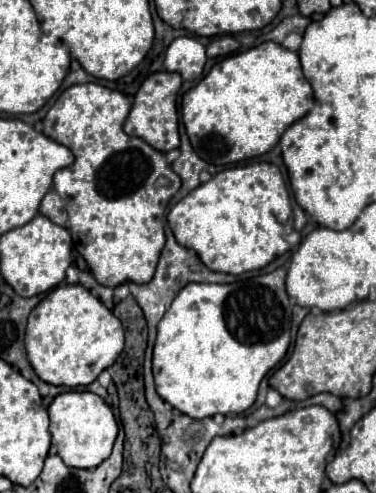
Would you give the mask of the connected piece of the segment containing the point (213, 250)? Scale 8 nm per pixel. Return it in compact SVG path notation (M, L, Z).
M247 163L213 175L207 183L183 197L167 215L167 223L179 245L193 249L205 267L219 273L247 273L269 265L275 257L289 251L287 235L293 233L291 196L287 193L281 171L271 163Z

